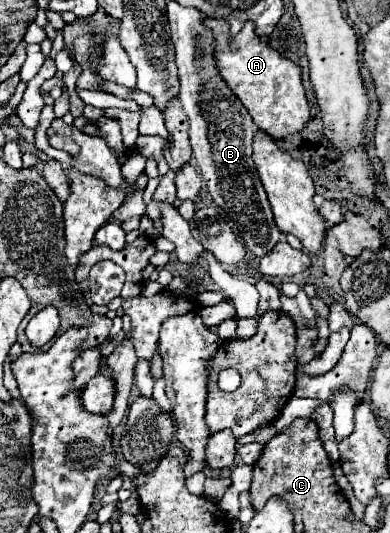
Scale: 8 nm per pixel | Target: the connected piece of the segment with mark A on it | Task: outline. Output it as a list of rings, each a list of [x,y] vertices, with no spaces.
[[[206,18],[204,24],[212,28],[216,36],[216,66],[232,92],[246,106],[254,124],[274,140],[282,140],[290,134],[302,132],[306,122],[310,120],[310,106],[304,94],[300,66],[278,54],[270,44],[262,42],[250,22],[238,34],[232,34],[228,22],[224,20]]]

